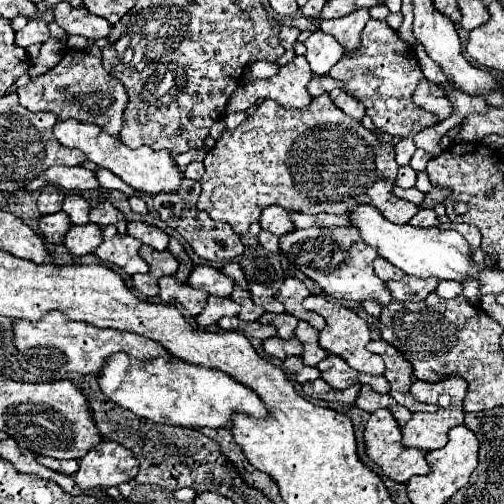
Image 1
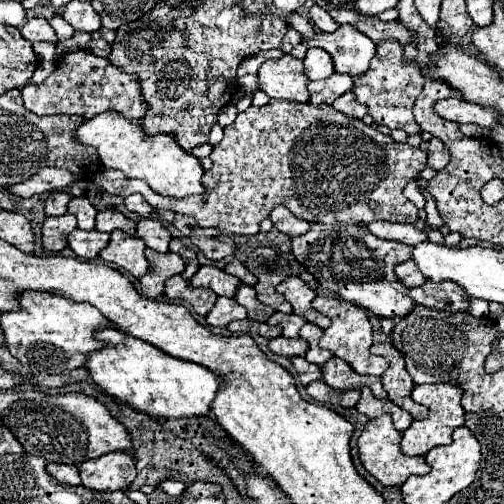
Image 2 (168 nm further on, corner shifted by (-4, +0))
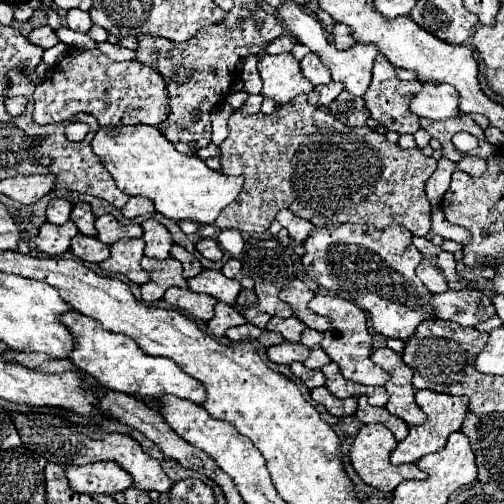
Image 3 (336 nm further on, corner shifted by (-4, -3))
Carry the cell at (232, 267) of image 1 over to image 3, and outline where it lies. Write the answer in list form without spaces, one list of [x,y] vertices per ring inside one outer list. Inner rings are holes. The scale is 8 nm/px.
[[[229,258],[229,260],[225,262],[225,266],[223,266],[221,272],[223,272],[227,278],[243,278],[243,274],[241,274],[241,262],[235,260],[235,258]]]

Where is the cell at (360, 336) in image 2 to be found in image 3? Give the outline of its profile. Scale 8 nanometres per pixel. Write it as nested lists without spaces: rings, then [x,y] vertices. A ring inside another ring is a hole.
[[[315,296],[309,302],[309,308],[319,314],[319,316],[327,316],[331,320],[331,326],[323,332],[323,342],[321,348],[327,352],[327,356],[339,366],[341,374],[347,380],[353,380],[357,384],[365,384],[365,386],[385,386],[385,382],[389,380],[389,374],[373,364],[369,360],[373,348],[371,348],[371,334],[367,330],[367,318],[363,314],[363,310],[359,310],[353,302],[341,298],[341,296]]]

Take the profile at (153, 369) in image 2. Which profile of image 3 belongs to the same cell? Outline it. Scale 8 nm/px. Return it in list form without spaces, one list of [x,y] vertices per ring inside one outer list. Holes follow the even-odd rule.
[[[69,310],[59,316],[59,322],[67,326],[75,340],[75,348],[71,350],[69,358],[71,362],[93,376],[103,388],[115,390],[115,392],[125,392],[131,396],[147,396],[147,398],[159,398],[165,394],[173,394],[177,398],[187,398],[195,404],[203,404],[205,390],[195,382],[195,378],[185,376],[175,362],[159,356],[147,356],[135,342],[131,342],[129,336],[125,334],[115,334],[109,332],[97,322],[95,318],[83,316],[75,310]]]

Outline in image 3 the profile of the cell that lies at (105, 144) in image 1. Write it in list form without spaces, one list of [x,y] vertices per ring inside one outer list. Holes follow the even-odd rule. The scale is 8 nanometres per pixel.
[[[111,126],[99,128],[91,140],[91,148],[101,164],[109,170],[119,190],[129,196],[147,196],[155,202],[155,210],[169,220],[191,220],[213,224],[219,212],[229,206],[243,188],[241,176],[227,176],[211,170],[199,156],[181,154],[153,126]]]

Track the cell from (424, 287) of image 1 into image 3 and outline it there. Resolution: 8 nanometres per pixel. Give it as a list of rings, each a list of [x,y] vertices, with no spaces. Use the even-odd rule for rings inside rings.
[[[465,288],[459,292],[447,290],[443,294],[437,294],[433,296],[433,306],[437,318],[453,320],[461,326],[475,326],[497,314],[491,300],[473,288]]]

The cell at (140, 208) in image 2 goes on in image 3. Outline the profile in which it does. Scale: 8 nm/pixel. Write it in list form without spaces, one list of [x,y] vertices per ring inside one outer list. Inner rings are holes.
[[[131,196],[121,212],[123,212],[125,218],[139,218],[139,216],[145,216],[145,214],[153,214],[155,206],[153,206],[153,202],[149,198]]]

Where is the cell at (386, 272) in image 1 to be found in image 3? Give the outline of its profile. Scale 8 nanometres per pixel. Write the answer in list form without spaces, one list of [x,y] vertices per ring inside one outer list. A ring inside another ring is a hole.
[[[421,262],[417,266],[417,276],[421,278],[421,282],[433,292],[433,294],[441,294],[447,290],[447,280],[443,276],[443,272],[427,262]]]

